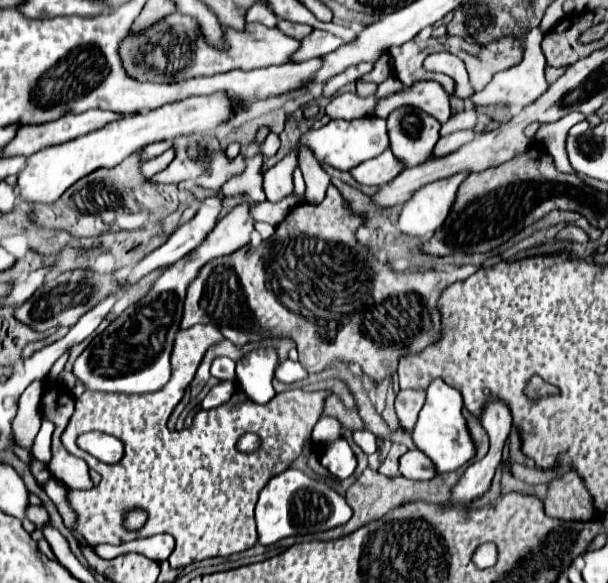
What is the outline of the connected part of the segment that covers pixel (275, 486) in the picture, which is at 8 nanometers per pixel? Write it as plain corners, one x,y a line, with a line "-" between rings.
289,467
287,471
269,479
261,489
259,501
255,507
255,521
261,545
273,545
275,541
291,535
307,535
333,529
351,519
353,511
335,489
331,489
321,479
311,479
299,469

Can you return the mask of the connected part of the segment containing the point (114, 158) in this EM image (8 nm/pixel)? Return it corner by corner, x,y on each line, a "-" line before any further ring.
197,95
183,99
179,103
171,103
167,107
159,107
147,113
135,113
129,117
121,117
117,121
107,123
99,131
91,131
81,135
79,139
47,147
27,159
25,169
19,173
15,187
19,189
19,197
27,203
55,203
73,183
81,177
89,175
101,167
117,167
131,153
147,147
149,143
175,139
179,135
191,133
211,133
215,127
223,125
231,117
231,103
223,99
223,95

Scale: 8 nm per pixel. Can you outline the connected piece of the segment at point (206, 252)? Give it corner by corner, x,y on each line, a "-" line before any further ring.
247,203
235,207
223,219
219,219
203,243
189,251
179,263
167,267
141,301
127,307
119,319
115,319
87,345
73,367
73,373
79,377
79,381
91,391
105,393
153,393
163,389
171,379
169,355
181,325
187,287
199,275
201,267
205,267
211,259
219,255
231,255
245,247
249,243
251,231
253,219
249,215

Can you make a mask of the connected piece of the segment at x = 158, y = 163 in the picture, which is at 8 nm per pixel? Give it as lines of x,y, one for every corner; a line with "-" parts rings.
169,149
169,151
165,151
165,153
161,153
159,157
153,157
153,159
149,159
149,161
145,161
145,165
143,165
143,175
147,175
147,177
153,177
155,173
159,173
159,171
163,171
171,161
173,161
173,149

